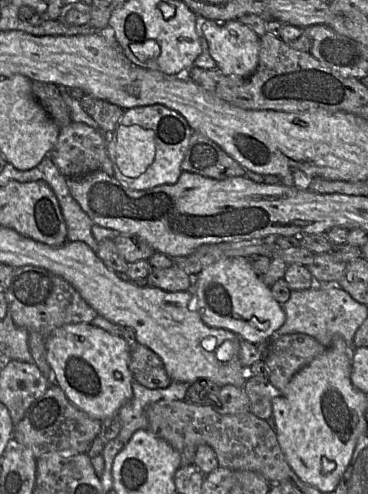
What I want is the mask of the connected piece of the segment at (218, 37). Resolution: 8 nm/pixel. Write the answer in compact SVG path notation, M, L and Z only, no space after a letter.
M239 20L200 21L211 57L225 75L248 77L257 68L260 37Z

